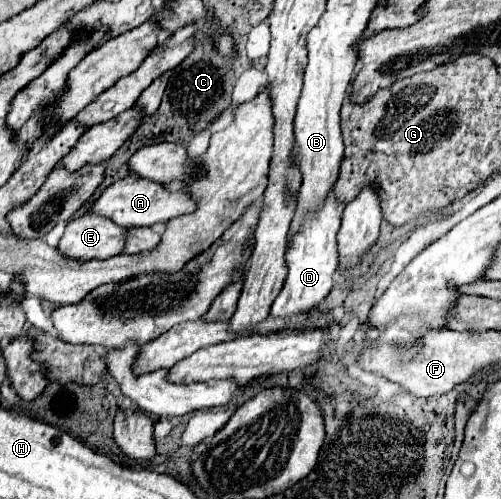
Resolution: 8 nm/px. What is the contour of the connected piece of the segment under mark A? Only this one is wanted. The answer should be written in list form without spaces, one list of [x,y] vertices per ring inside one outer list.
[[[126,176],[114,184],[110,184],[98,200],[92,202],[90,212],[98,214],[98,216],[106,216],[108,220],[114,220],[114,224],[130,228],[130,226],[152,226],[156,222],[166,222],[174,216],[182,216],[192,212],[194,200],[184,192],[168,192],[162,188],[162,184],[152,182],[152,180],[144,180],[138,176]]]

